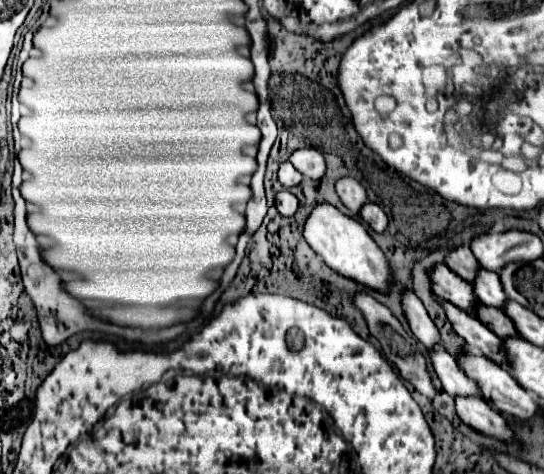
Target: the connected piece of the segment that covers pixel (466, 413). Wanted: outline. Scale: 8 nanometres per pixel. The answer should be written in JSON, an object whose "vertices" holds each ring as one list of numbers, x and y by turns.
{"vertices":[[470,395,470,397,454,397,456,403,456,413,458,417,474,427,476,431,490,435,490,437,498,437,498,439,512,439,514,433,512,429,506,425,506,419,492,409,492,405,488,405,482,397,478,395]]}

